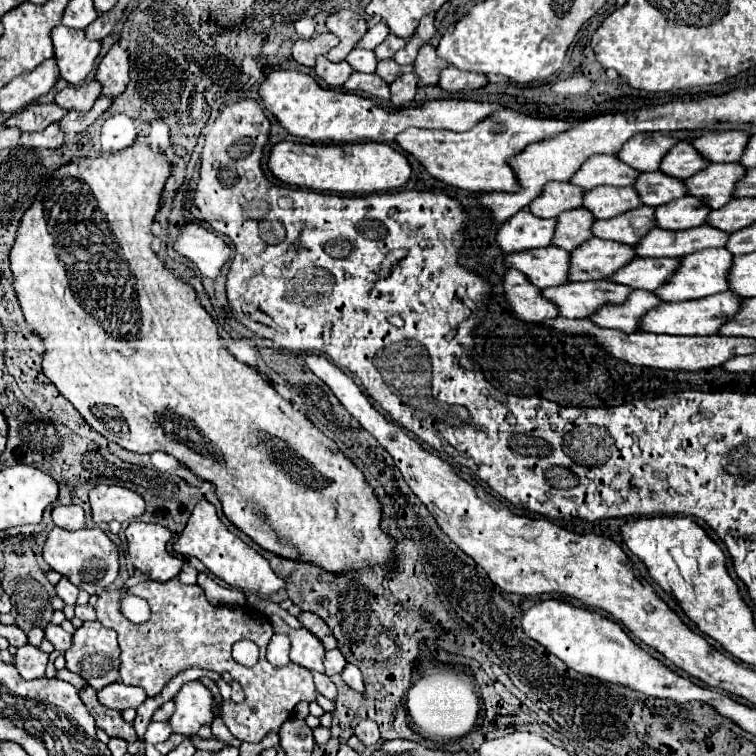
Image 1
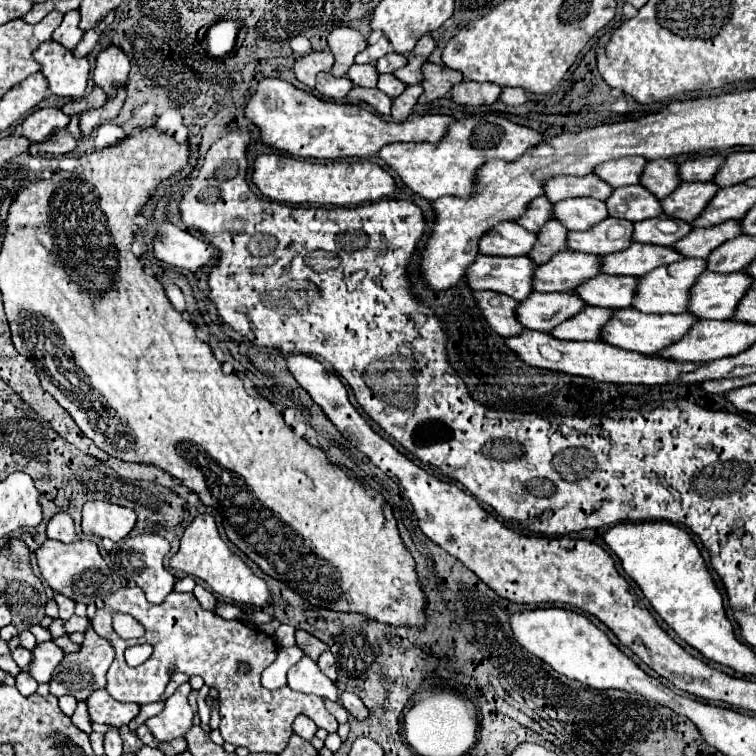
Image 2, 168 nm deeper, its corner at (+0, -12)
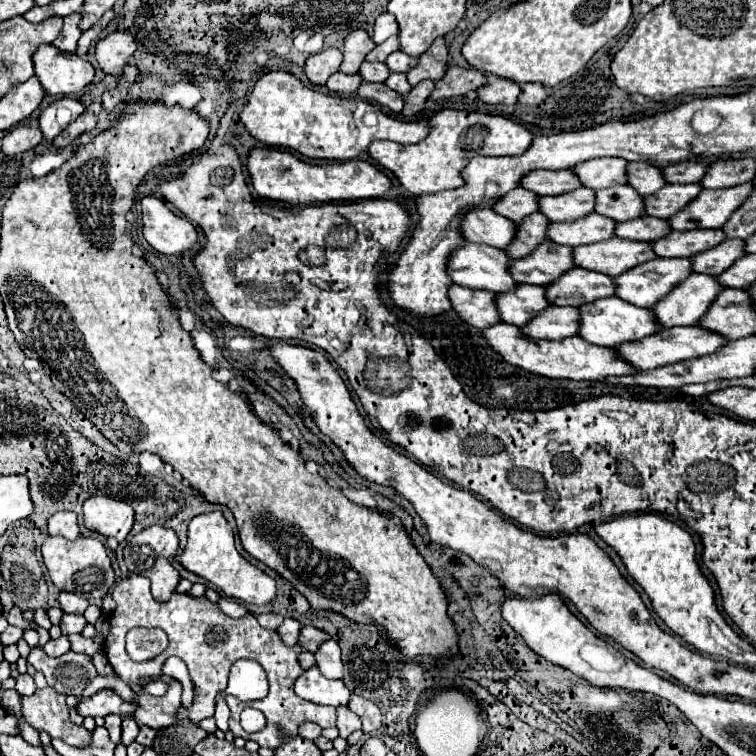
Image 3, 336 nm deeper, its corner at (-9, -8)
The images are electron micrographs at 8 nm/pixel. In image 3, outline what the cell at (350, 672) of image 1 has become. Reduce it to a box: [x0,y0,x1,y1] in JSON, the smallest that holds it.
[348,694,382,734]

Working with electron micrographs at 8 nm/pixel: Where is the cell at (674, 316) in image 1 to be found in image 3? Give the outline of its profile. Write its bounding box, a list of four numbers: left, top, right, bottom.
[578,296,664,348]

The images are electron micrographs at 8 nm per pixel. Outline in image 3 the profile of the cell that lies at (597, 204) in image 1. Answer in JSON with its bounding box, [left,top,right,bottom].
[540,188,594,222]

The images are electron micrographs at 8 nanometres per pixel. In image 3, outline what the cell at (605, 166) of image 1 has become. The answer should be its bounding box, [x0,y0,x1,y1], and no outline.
[522,170,584,196]

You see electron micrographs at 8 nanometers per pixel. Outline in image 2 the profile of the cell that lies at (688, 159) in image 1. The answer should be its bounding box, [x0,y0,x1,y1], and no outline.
[639,160,679,200]

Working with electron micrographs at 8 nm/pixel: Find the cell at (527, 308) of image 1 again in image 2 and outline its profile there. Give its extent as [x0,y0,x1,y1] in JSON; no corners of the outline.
[473,290,523,336]

